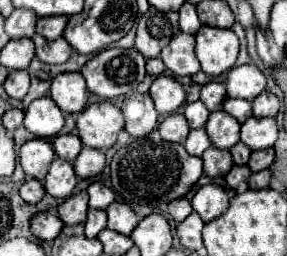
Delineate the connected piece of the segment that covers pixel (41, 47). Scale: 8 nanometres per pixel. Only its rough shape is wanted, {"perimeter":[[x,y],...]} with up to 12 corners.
{"perimeter":[[34,35],[42,63],[64,63],[72,47],[64,37],[48,41]]}

